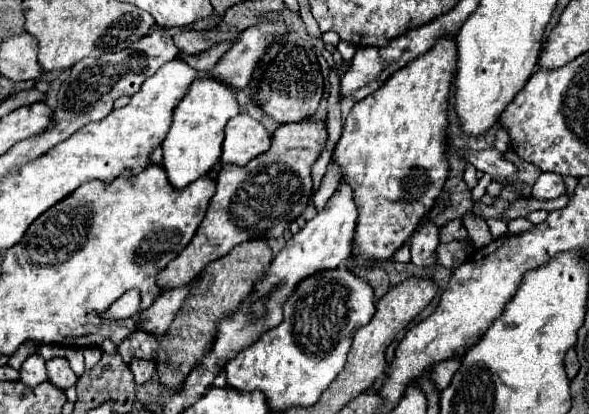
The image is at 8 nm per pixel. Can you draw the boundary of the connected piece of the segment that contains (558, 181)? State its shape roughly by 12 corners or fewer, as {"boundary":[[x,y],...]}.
{"boundary":[[542,173],[534,199],[558,199],[566,193],[564,177]]}

